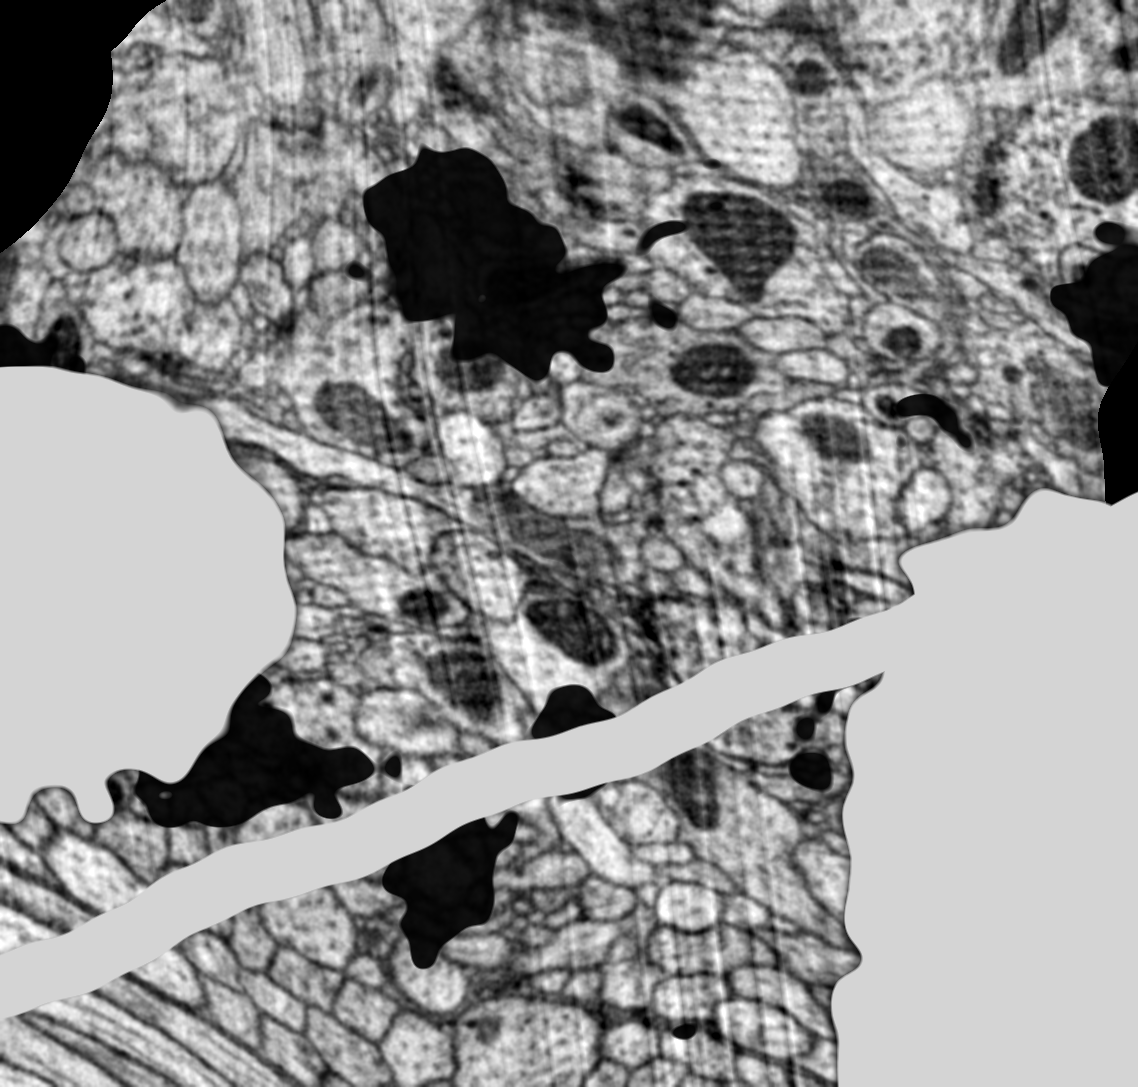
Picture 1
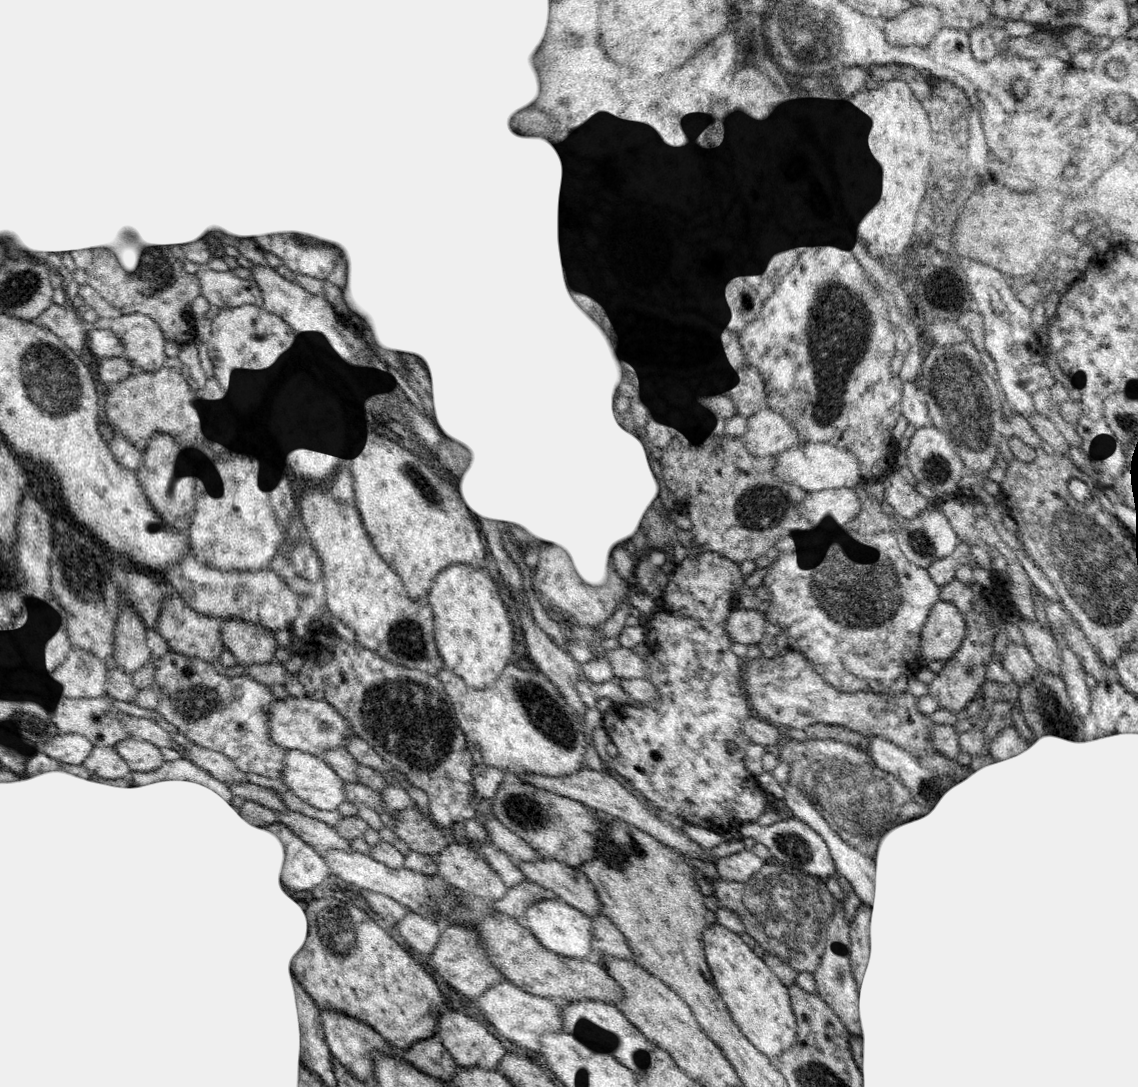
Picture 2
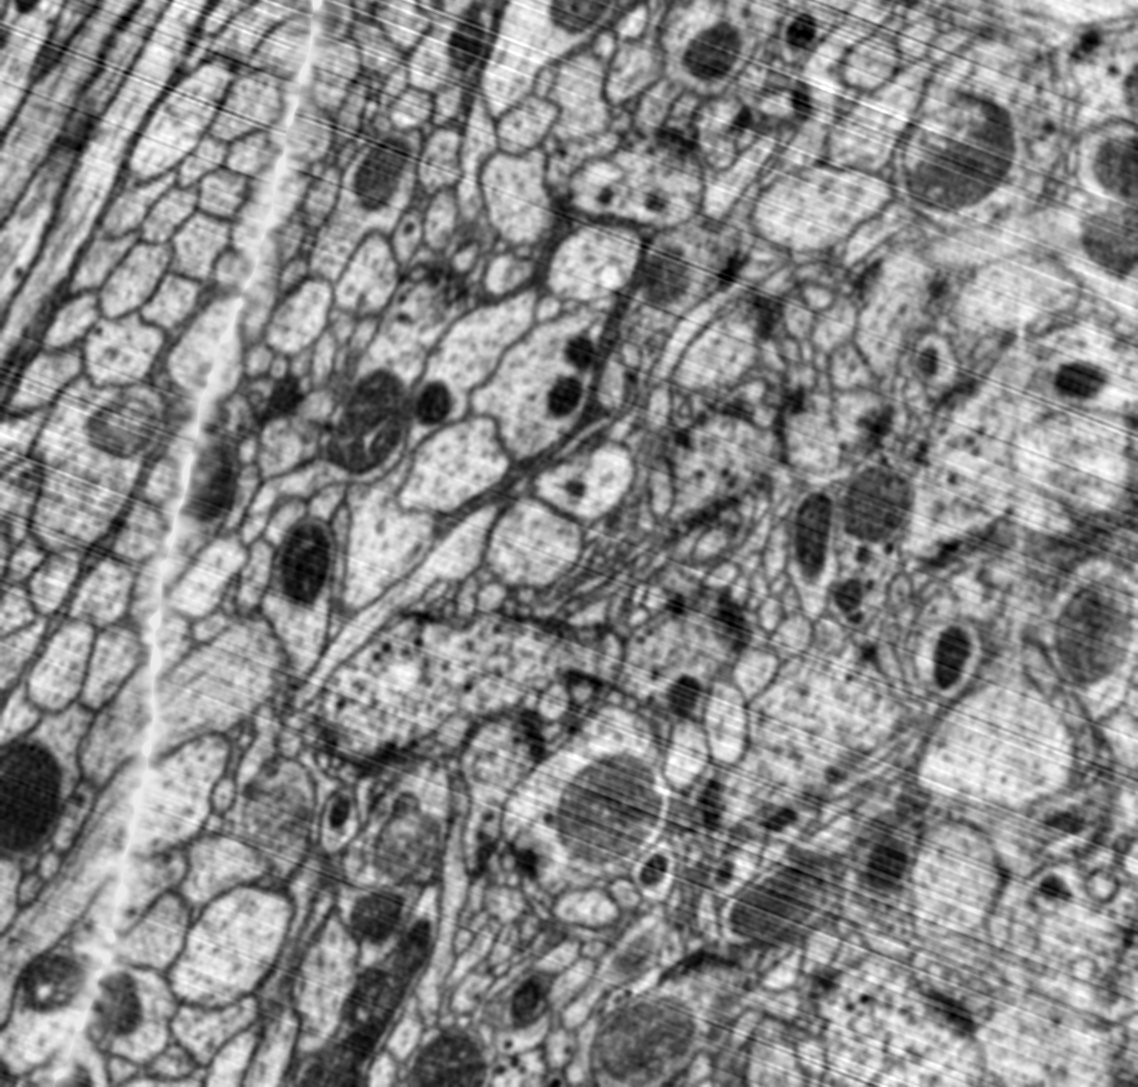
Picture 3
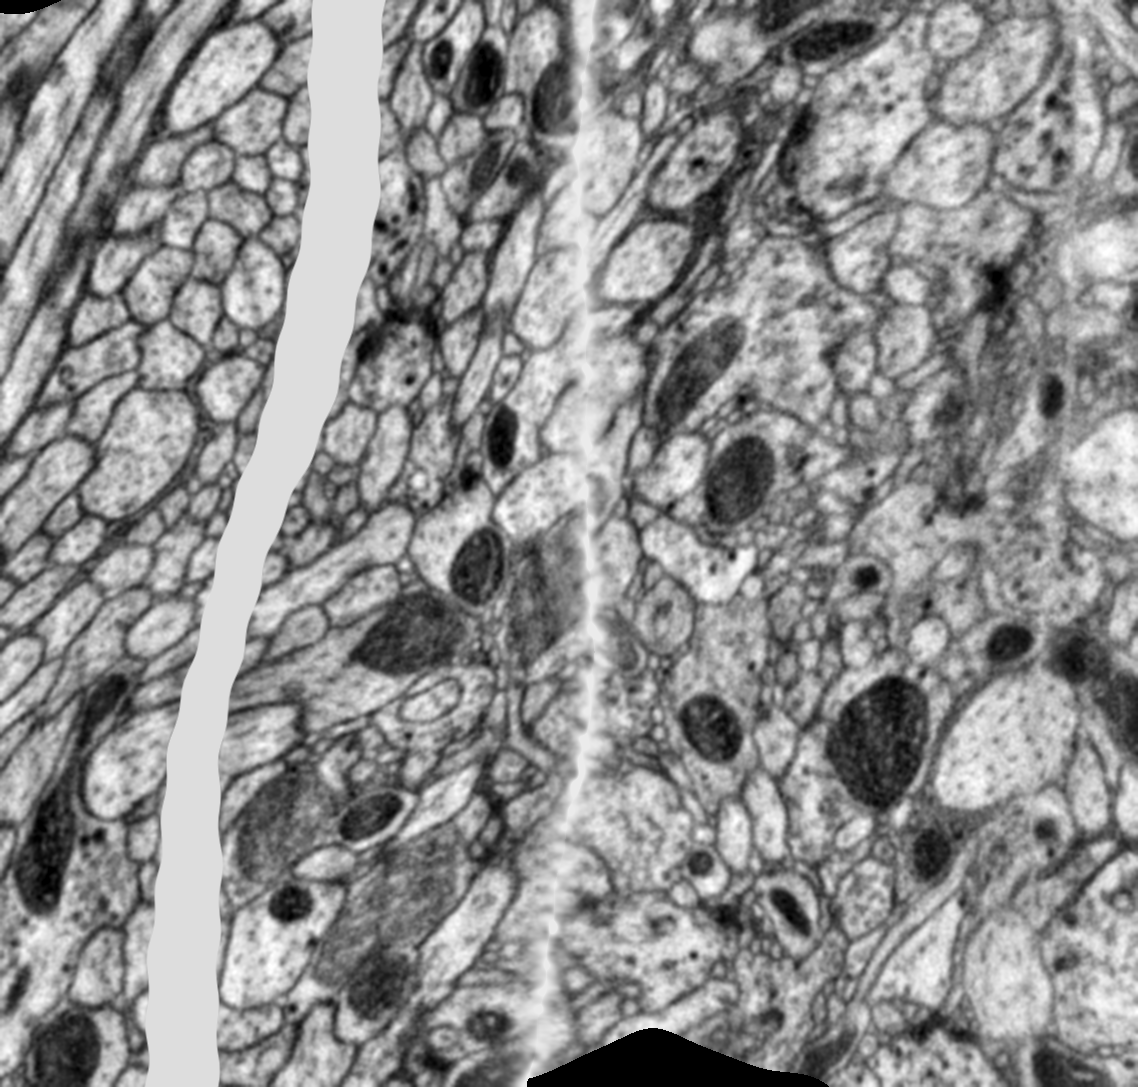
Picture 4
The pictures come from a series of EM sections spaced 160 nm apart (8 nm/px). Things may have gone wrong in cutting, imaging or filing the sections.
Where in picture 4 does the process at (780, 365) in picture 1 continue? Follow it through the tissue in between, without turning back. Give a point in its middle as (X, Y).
(735, 834)

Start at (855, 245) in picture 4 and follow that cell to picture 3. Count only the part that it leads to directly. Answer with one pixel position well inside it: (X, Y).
(896, 215)

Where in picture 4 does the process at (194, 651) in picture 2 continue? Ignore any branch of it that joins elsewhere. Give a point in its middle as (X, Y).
(467, 285)

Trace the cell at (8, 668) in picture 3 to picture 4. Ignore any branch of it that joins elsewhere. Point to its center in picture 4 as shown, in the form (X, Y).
(30, 601)

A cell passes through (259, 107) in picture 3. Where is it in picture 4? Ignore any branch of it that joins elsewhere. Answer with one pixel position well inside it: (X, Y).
(249, 128)

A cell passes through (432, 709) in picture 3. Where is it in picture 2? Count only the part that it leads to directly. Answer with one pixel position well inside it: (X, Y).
(672, 753)

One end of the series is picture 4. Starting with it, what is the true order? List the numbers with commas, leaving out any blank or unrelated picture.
4, 1, 2, 3

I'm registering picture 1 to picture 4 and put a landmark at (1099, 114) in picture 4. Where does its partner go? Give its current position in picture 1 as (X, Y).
(180, 70)

